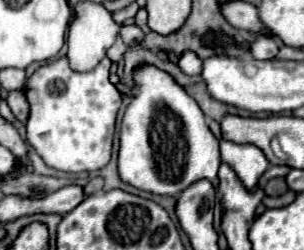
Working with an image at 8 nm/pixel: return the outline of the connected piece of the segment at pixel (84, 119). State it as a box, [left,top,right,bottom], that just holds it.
[25,57,121,173]

